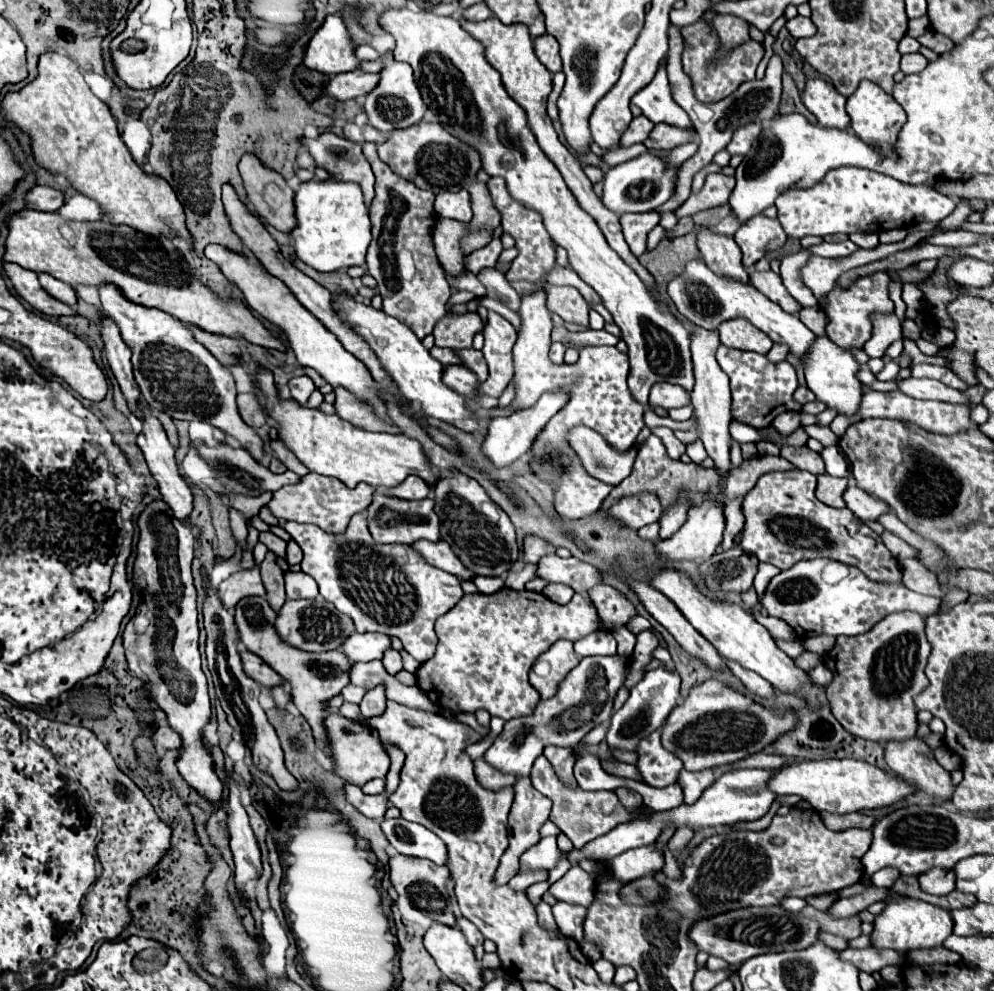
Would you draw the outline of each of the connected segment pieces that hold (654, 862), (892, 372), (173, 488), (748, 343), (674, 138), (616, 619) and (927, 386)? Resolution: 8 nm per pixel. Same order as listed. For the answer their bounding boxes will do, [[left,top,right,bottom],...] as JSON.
[[608,843,664,881],[876,361,900,381],[138,405,194,523],[718,319,772,355],[644,125,696,149],[588,585,636,631],[898,377,972,407]]

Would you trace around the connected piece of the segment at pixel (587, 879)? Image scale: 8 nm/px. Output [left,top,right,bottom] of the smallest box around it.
[550,867,594,907]

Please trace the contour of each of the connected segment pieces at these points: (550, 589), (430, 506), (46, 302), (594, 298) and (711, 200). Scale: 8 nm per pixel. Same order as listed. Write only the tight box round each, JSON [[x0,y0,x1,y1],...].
[[542,583,574,605],[366,491,440,545],[6,263,76,317],[548,265,600,303],[676,173,736,217]]

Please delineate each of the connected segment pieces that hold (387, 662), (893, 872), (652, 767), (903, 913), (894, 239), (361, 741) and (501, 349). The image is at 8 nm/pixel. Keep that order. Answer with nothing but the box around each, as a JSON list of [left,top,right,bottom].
[[382,651,404,675],[871,867,899,887],[636,729,682,787],[872,897,950,953],[880,229,908,243],[328,715,390,785],[480,313,516,397]]

